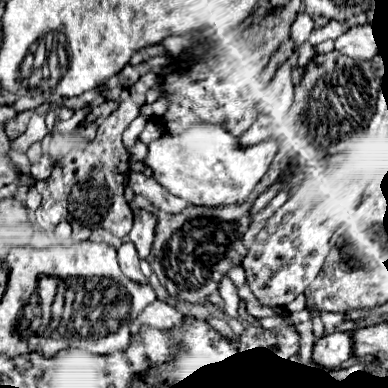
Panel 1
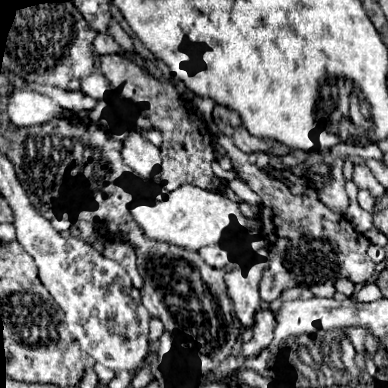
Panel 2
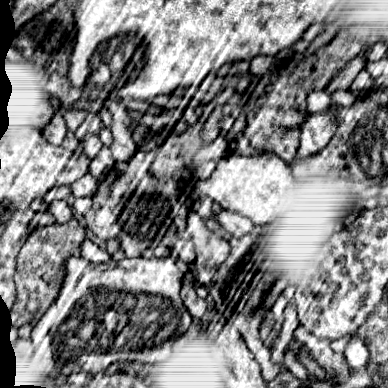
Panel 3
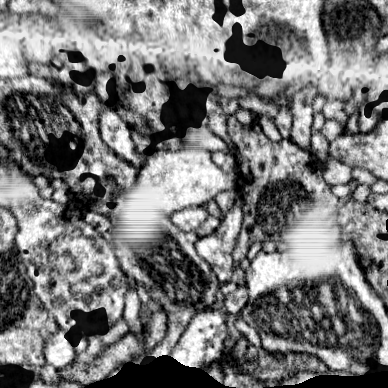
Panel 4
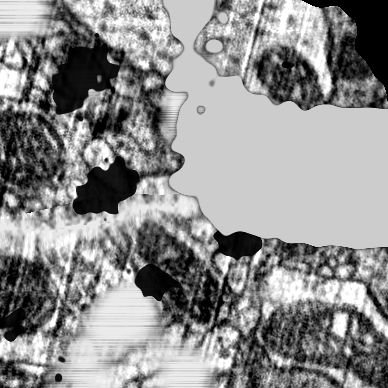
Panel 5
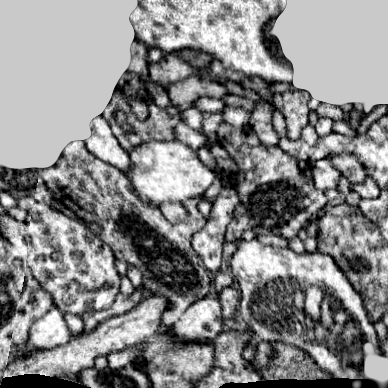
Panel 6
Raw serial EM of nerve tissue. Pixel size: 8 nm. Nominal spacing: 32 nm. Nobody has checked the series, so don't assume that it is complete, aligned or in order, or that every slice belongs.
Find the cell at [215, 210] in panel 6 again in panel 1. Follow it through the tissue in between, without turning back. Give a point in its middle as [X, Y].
[142, 229]

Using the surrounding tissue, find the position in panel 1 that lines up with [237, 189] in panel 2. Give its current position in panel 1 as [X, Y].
[142, 125]

